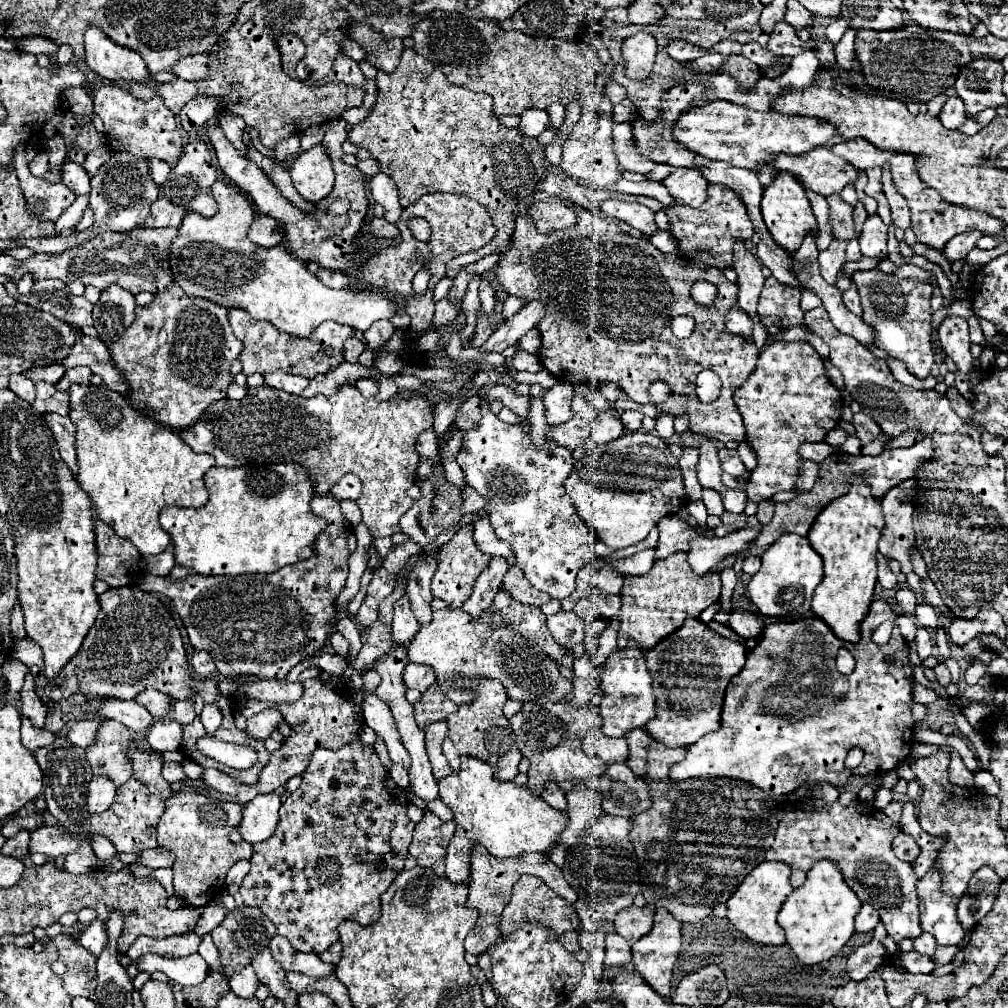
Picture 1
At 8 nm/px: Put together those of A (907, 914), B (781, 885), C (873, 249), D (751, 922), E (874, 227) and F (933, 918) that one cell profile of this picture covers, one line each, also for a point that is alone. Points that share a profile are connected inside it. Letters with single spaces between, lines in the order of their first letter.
A
B D
C E
F

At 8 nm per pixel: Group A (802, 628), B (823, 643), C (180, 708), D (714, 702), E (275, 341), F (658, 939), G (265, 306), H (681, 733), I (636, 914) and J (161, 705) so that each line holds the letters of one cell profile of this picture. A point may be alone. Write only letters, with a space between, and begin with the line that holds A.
A B
C
D H
E
F
G
I
J

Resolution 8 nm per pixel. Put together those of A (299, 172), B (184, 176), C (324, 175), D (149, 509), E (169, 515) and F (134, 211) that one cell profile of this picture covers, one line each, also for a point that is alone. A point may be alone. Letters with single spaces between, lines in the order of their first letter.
A C
B
D
E
F

